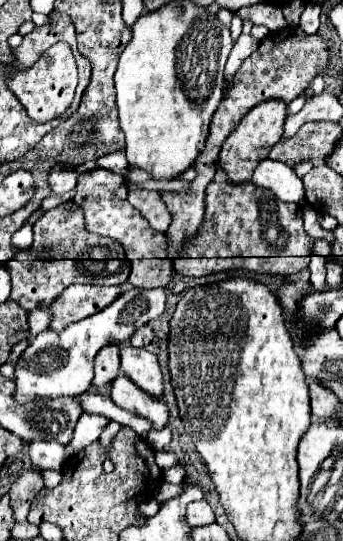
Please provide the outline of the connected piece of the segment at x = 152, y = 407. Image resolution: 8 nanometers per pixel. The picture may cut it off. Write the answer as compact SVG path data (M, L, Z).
M119 374L111 382L111 398L123 410L129 410L137 416L151 420L155 430L161 430L167 426L169 412L165 402L161 398L151 398L147 392L139 390L139 386L135 386L135 382L131 382L125 374Z

